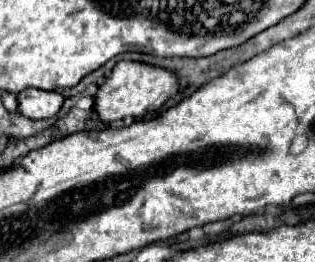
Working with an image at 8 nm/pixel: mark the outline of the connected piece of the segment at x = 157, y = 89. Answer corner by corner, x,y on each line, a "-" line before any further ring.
120,60
114,66
112,76
98,88
94,98
94,110
98,112
98,118
102,122
124,120
126,116
142,118
146,114
160,110
164,102
172,98
176,92
178,92
178,76
172,70
134,60

